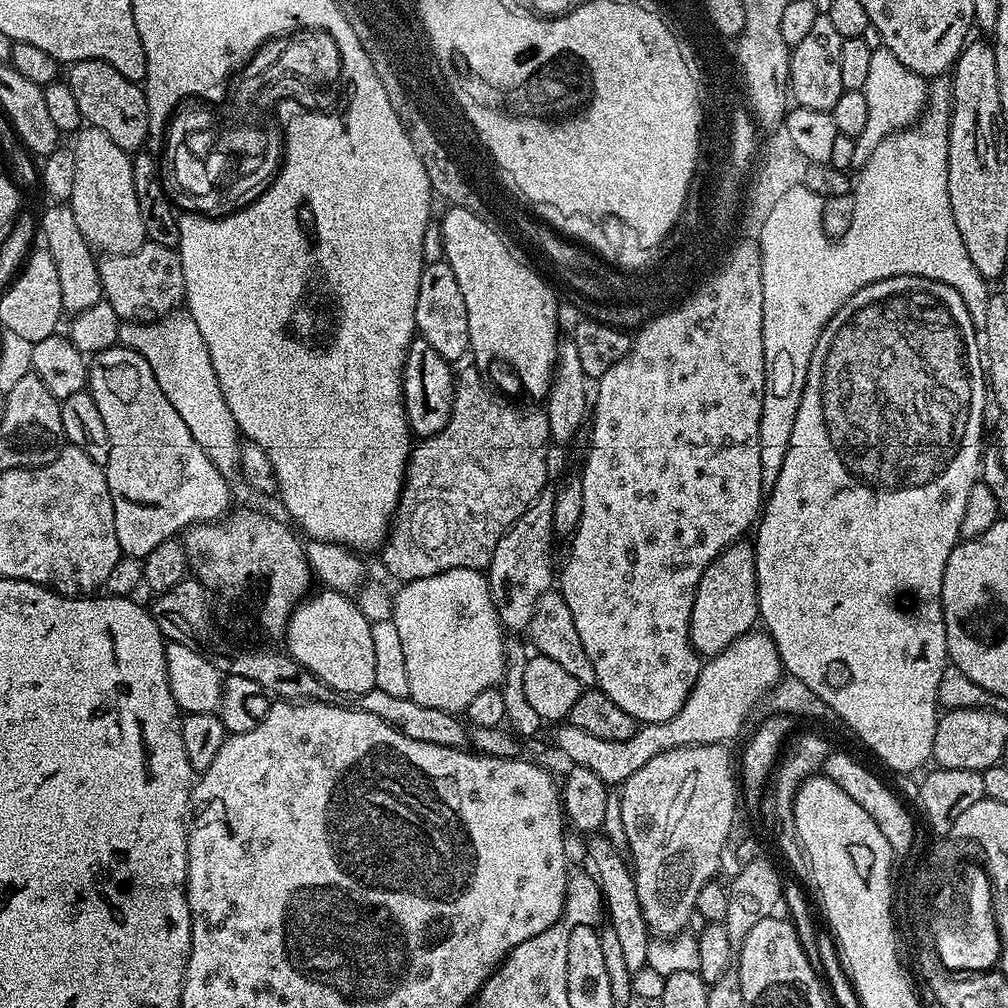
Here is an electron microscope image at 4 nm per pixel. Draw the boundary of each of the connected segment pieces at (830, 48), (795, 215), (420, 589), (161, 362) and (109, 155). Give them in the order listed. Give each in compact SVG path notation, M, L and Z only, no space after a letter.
M828 15L814 18L814 27L798 42L798 46L790 49L789 55L789 85L790 96L799 107L810 110L831 112L834 102L842 98L845 92L842 86L842 42L844 36L838 30Z
M936 78L931 81L928 93L928 105L923 115L909 128L888 136L869 156L872 161L872 200L868 204L860 204L860 252L852 252L852 244L840 244L836 239L826 234L822 226L822 210L825 197L808 189L807 183L794 186L787 191L777 203L771 215L767 217L766 226L762 228L758 239L762 254L762 350L764 351L764 397L762 398L762 418L760 419L760 453L762 454L762 486L770 490L774 482L778 482L778 474L782 474L782 462L786 462L786 450L790 446L790 430L794 430L794 418L798 414L798 406L802 402L802 390L806 386L806 374L810 370L810 358L814 354L814 346L830 318L848 299L862 286L870 286L870 282L882 282L882 278L895 276L921 276L938 282L946 282L962 294L962 302L966 302L966 310L970 310L970 318L977 330L986 326L986 302L990 295L989 281L985 280L974 262L970 262L970 254L966 254L966 245L962 243L962 234L958 234L958 226L954 222L954 210L950 210L950 190L948 189L948 122L952 115L952 93L947 79Z
M455 568L430 578L407 581L397 588L400 589L394 592L391 620L398 628L399 641L402 642L409 696L422 706L434 706L434 710L463 713L475 696L482 694L482 690L497 687L504 676L506 632L490 598L487 575L479 568Z
M177 310L160 320L121 323L119 343L125 348L133 348L142 354L142 358L146 358L146 362L150 362L162 394L166 394L170 406L178 410L194 442L202 446L206 458L218 466L218 474L222 474L229 482L239 481L240 428L234 422L234 414L230 414L230 406L226 406L226 398L222 398L218 374L214 374L206 342L198 326L194 326L194 318L187 311Z
M91 126L81 127L75 133L74 147L74 190L70 207L78 230L93 249L117 256L130 254L146 242L142 214L138 210L138 194L134 190L132 156L106 134L106 130Z

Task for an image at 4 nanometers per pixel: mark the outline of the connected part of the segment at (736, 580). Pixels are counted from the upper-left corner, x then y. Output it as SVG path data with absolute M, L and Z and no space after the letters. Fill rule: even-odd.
M741 538L728 545L720 555L706 566L694 594L694 606L690 614L690 638L692 647L701 657L716 656L730 642L742 638L757 627L760 614L756 589L756 549L747 539Z

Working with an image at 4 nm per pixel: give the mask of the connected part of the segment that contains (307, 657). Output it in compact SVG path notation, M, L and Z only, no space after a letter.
M320 590L317 596L309 595L296 605L282 640L288 643L287 655L330 686L333 693L349 692L349 697L355 698L376 687L372 626L373 623L363 616L352 596Z

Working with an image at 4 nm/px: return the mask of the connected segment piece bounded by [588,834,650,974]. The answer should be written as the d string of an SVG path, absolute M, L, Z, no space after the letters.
M596 834L591 837L588 844L588 856L592 859L591 871L599 881L600 890L604 898L607 923L618 934L618 942L622 955L626 961L626 970L636 973L648 966L650 954L650 933L648 925L644 923L644 915L638 906L638 894L636 883L632 877L632 869L625 853L620 852L604 837L604 834Z

